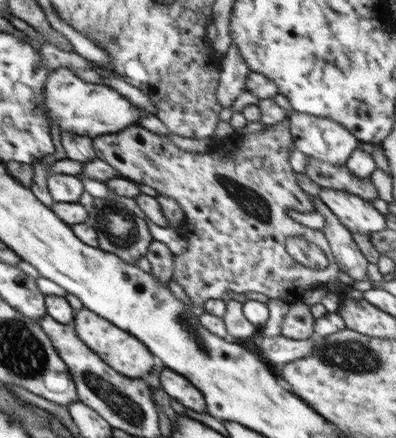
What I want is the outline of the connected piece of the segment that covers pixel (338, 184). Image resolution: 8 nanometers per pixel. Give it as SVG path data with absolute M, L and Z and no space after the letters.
M304 155L304 158L307 158L305 174L320 187L349 191L371 203L379 197L379 190L375 188L370 177L357 177L345 165L335 165L314 159L309 155Z

